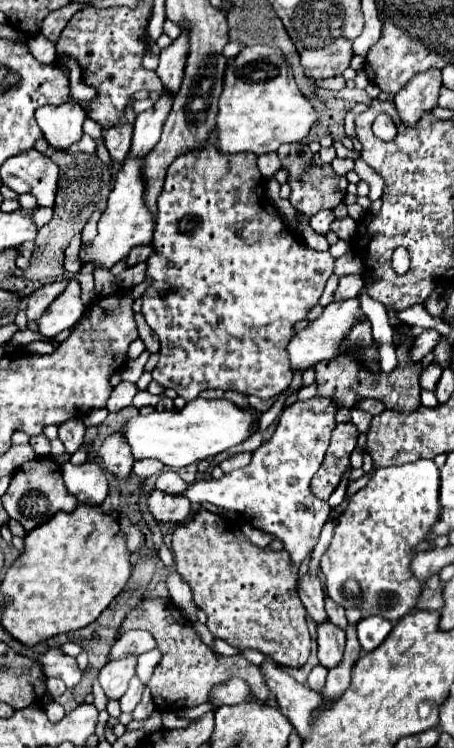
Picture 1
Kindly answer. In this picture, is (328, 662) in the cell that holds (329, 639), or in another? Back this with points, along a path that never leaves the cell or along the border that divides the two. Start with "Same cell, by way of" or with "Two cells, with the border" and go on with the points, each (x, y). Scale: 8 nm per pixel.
Same cell, by way of (333, 651)

